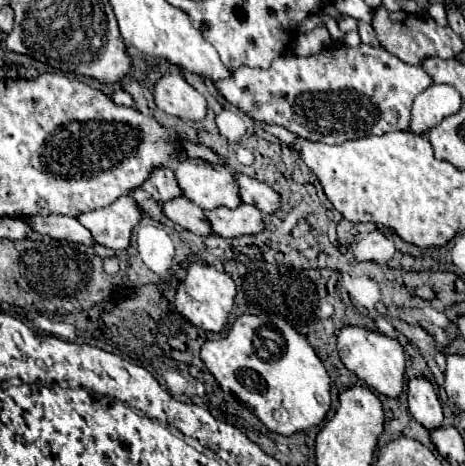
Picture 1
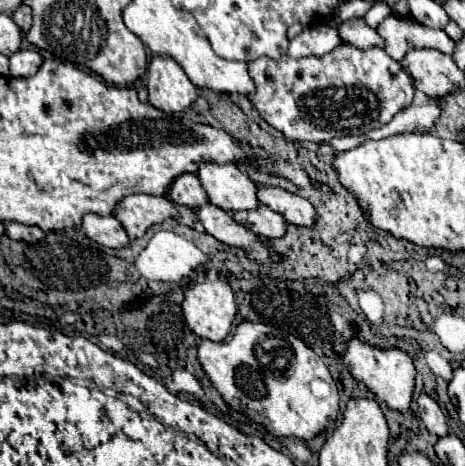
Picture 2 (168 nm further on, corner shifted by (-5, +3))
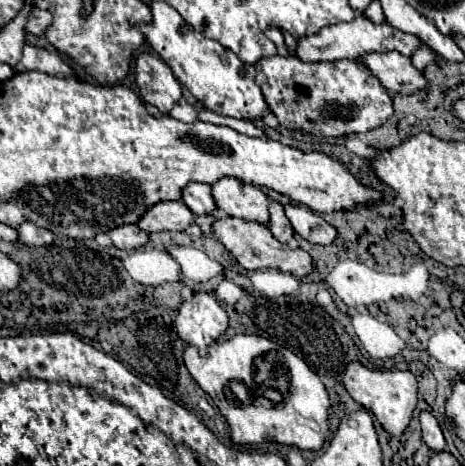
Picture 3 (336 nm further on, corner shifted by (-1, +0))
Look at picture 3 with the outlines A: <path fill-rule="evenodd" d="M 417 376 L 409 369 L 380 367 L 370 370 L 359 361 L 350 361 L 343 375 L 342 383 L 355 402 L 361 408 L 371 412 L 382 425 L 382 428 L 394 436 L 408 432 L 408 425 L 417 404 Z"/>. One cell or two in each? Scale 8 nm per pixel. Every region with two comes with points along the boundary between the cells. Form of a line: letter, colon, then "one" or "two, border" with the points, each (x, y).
A: one

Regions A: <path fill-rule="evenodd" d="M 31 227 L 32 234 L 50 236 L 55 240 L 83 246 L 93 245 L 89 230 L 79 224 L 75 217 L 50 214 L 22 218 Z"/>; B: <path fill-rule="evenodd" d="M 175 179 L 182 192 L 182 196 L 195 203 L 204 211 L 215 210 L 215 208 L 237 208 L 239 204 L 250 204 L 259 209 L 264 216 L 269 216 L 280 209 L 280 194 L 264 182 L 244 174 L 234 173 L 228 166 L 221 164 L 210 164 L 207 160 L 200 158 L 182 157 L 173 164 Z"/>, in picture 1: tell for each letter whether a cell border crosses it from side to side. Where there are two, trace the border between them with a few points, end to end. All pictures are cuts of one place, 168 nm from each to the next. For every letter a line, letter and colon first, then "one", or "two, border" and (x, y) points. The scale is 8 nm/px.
A: one
B: two, border (234, 173), (234, 184), (238, 189), (238, 196), (241, 202)

